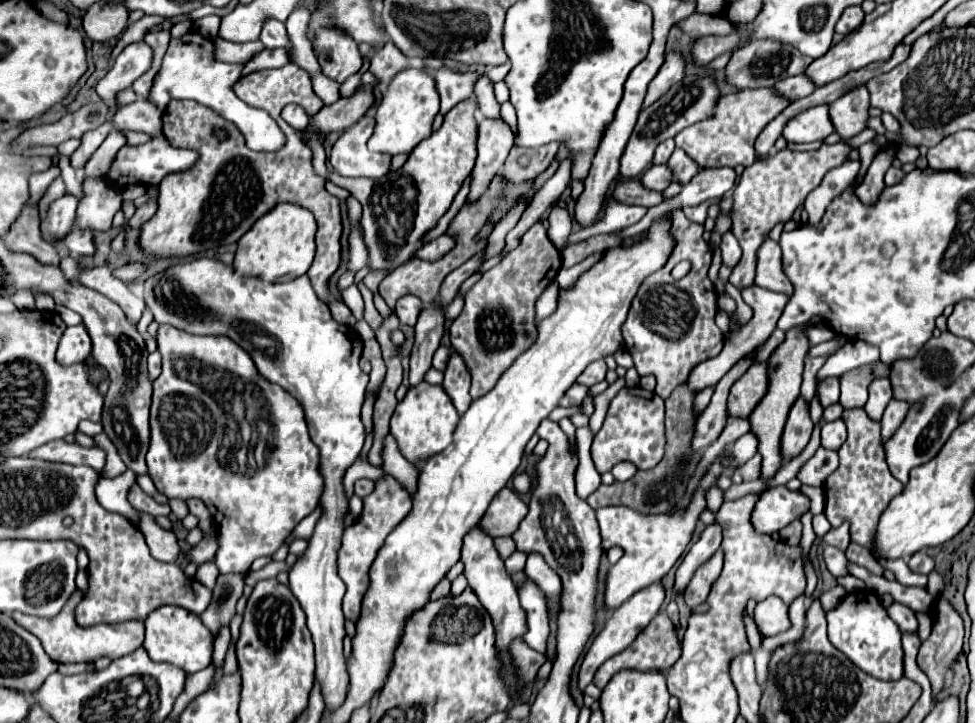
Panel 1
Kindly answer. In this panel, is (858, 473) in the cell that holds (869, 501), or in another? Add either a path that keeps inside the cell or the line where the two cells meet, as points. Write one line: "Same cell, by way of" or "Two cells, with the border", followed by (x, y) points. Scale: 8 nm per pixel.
Same cell, by way of (868, 499)

